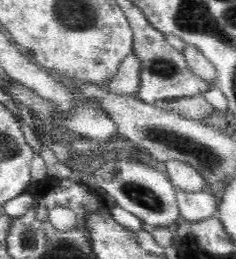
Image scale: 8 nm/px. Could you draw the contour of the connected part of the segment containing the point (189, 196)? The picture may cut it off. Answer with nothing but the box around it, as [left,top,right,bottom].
[174,187,217,223]

